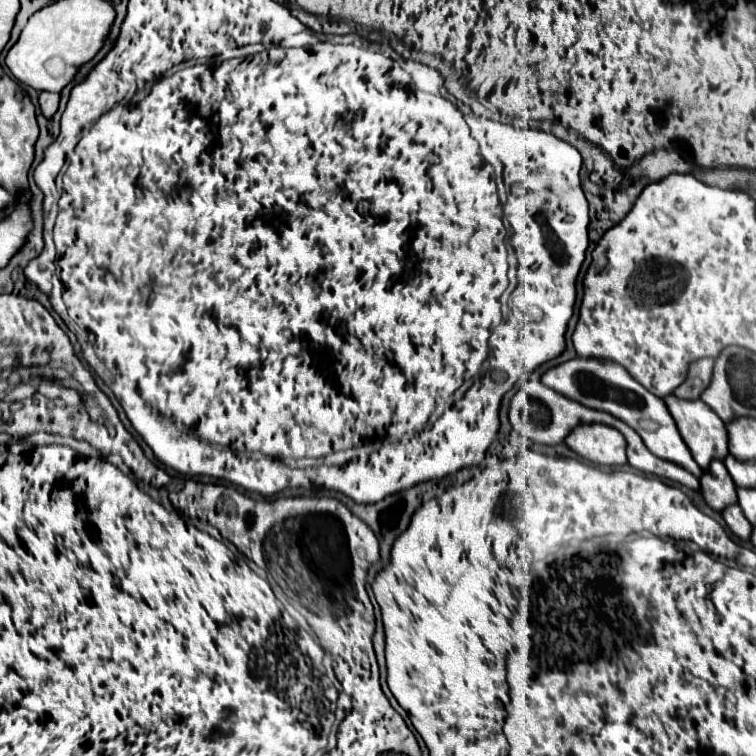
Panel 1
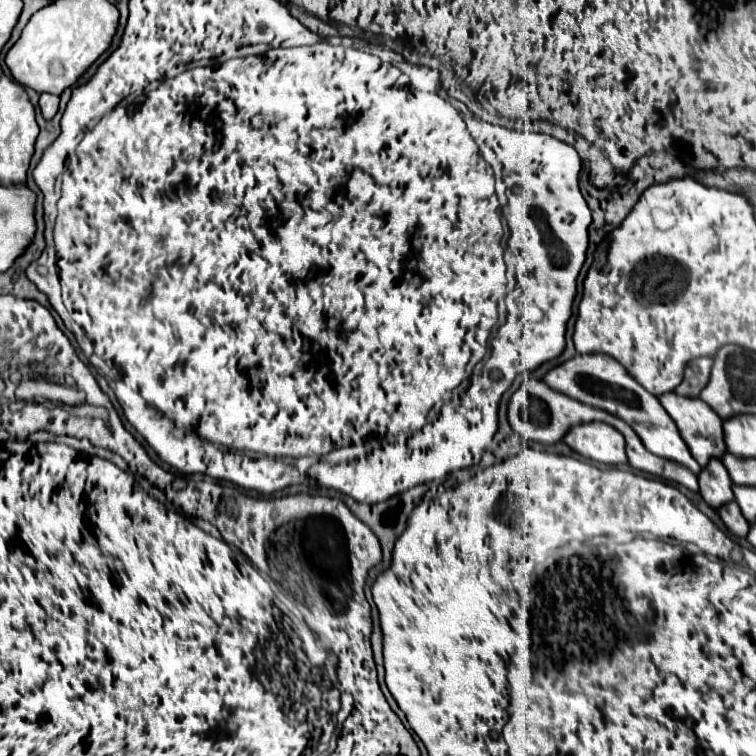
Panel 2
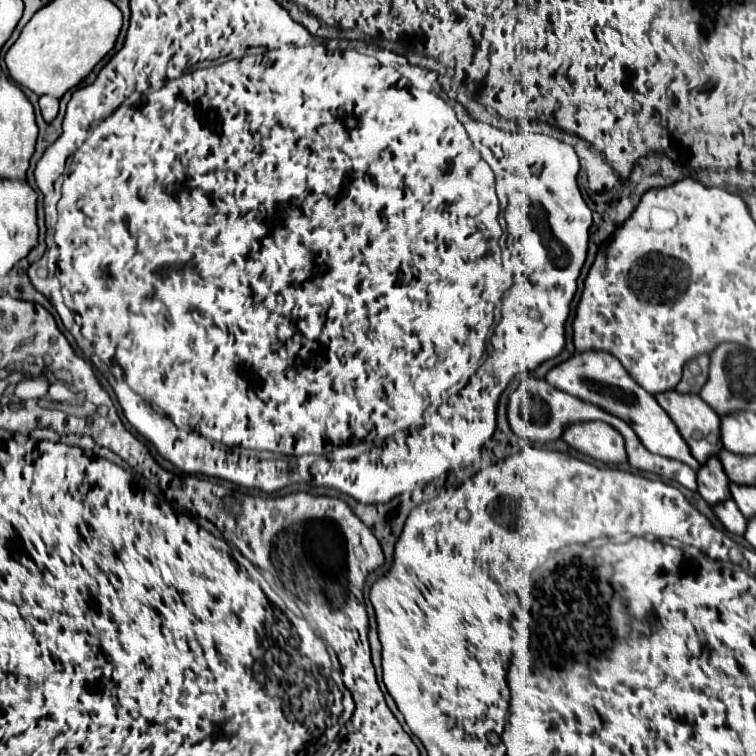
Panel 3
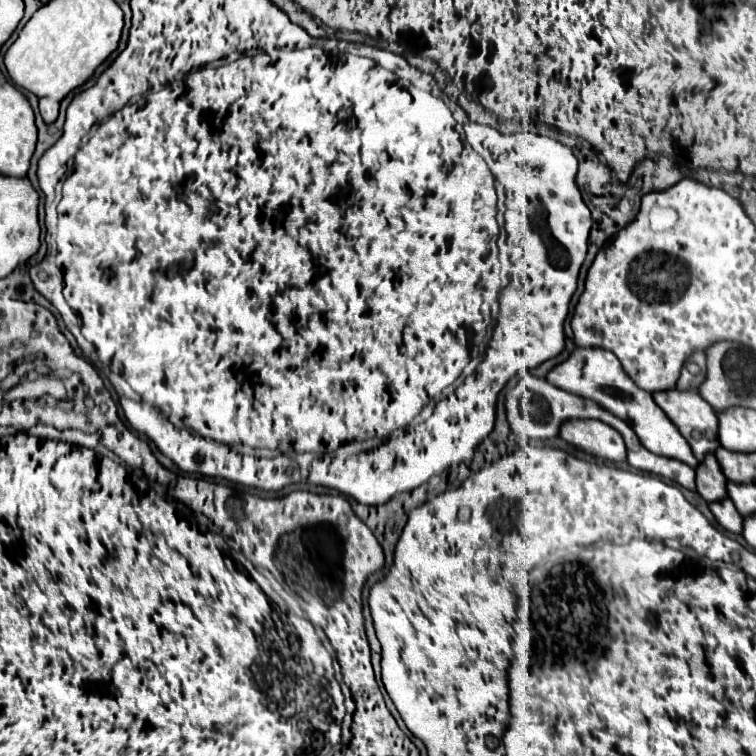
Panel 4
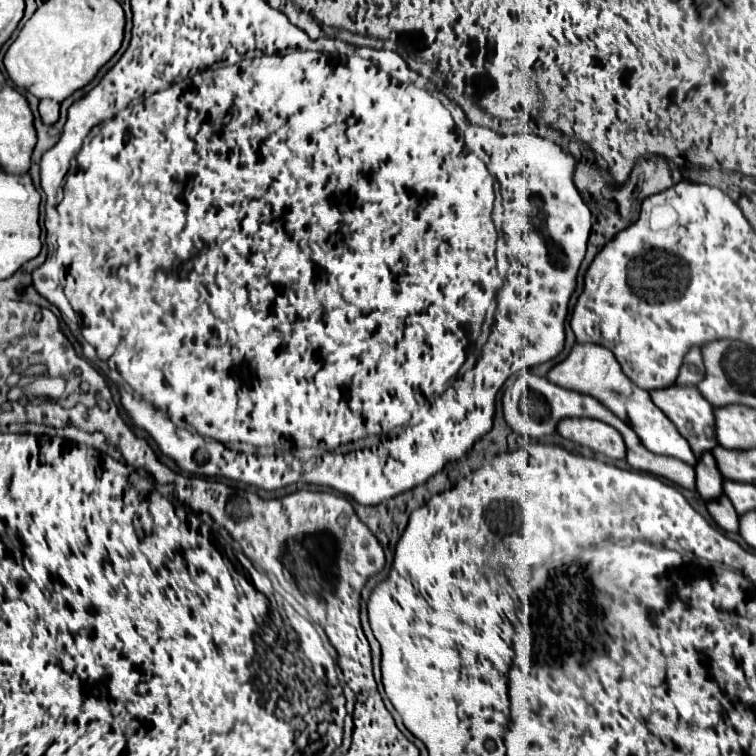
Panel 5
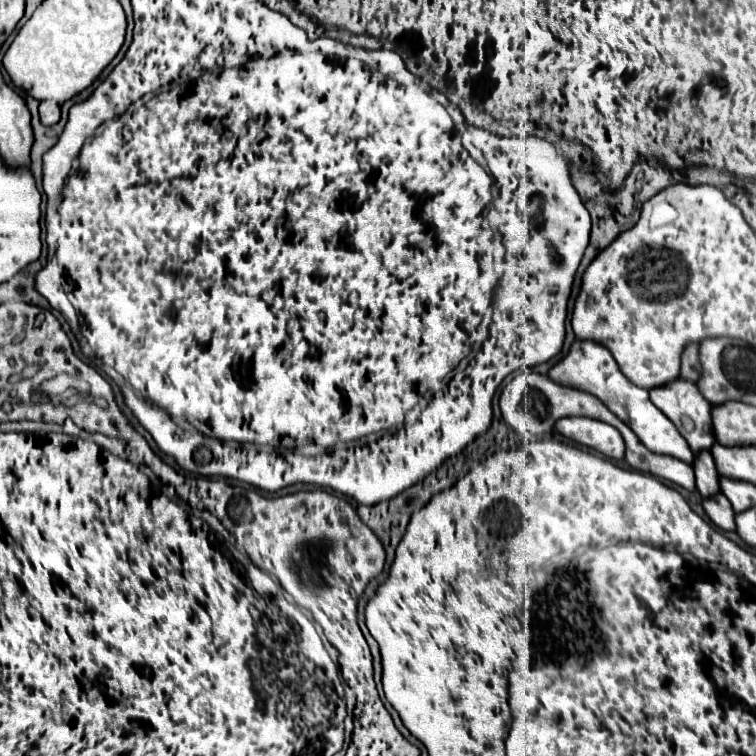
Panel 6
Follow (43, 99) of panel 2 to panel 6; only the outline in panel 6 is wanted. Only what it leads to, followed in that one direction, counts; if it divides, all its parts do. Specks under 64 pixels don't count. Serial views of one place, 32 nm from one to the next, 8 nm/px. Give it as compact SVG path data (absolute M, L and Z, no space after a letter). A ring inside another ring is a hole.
M40 102L40 122L44 126L54 126L60 120L60 106L56 102Z

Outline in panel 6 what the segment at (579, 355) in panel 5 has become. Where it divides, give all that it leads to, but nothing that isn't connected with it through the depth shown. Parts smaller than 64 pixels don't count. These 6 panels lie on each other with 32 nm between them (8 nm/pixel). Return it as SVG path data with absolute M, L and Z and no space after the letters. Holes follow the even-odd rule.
M574 340L574 344L570 346L568 354L550 368L548 376L564 386L572 386L584 392L594 394L598 400L602 400L610 412L614 412L624 424L628 424L632 428L632 432L640 438L640 442L656 454L668 454L674 456L678 460L684 460L688 464L692 464L694 454L688 448L686 440L680 436L680 432L676 430L676 426L650 402L648 398L648 390L638 388L636 384L632 384L618 368L614 356L598 342L594 340ZM624 406L628 408L628 412L624 412Z

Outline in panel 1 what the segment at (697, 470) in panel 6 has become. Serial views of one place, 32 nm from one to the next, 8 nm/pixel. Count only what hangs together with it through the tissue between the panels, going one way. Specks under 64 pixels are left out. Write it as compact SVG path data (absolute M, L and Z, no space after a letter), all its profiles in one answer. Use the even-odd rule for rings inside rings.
M712 460L708 472L702 472L700 492L706 504L718 512L736 502L736 484L720 460Z

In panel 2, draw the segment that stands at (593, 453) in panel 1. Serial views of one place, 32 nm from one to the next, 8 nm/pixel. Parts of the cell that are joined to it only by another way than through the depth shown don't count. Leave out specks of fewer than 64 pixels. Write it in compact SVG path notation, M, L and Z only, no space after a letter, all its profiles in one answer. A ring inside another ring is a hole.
M588 422L570 428L564 442L578 454L602 464L626 464L624 436L604 422Z

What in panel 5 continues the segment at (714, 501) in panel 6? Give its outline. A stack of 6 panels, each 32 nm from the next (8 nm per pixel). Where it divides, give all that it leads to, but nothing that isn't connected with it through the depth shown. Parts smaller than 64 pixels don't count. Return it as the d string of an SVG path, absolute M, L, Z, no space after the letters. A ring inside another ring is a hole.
M726 496L706 502L706 510L710 512L712 520L726 532L738 532L738 514L732 508L732 502Z

